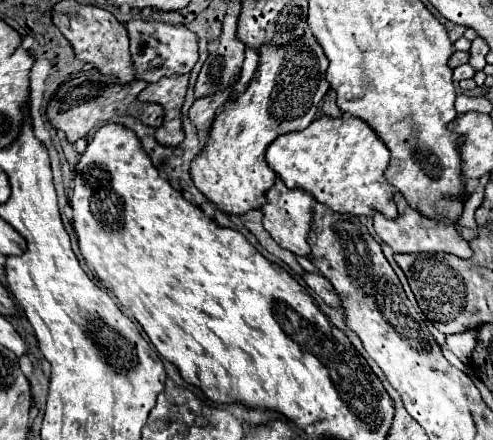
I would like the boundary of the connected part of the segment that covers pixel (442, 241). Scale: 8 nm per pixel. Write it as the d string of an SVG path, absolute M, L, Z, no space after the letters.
M399 192L395 194L395 202L397 202L397 208L399 208L397 218L387 218L383 214L373 216L373 228L375 228L377 236L385 244L389 244L393 248L393 252L397 252L397 254L411 254L411 252L436 254L437 252L445 252L455 254L459 258L469 258L471 256L469 244L461 238L461 234L453 226L447 226L447 224L435 222L431 218L425 218L423 214L413 210L409 206L409 202L403 198L403 194L399 194Z

